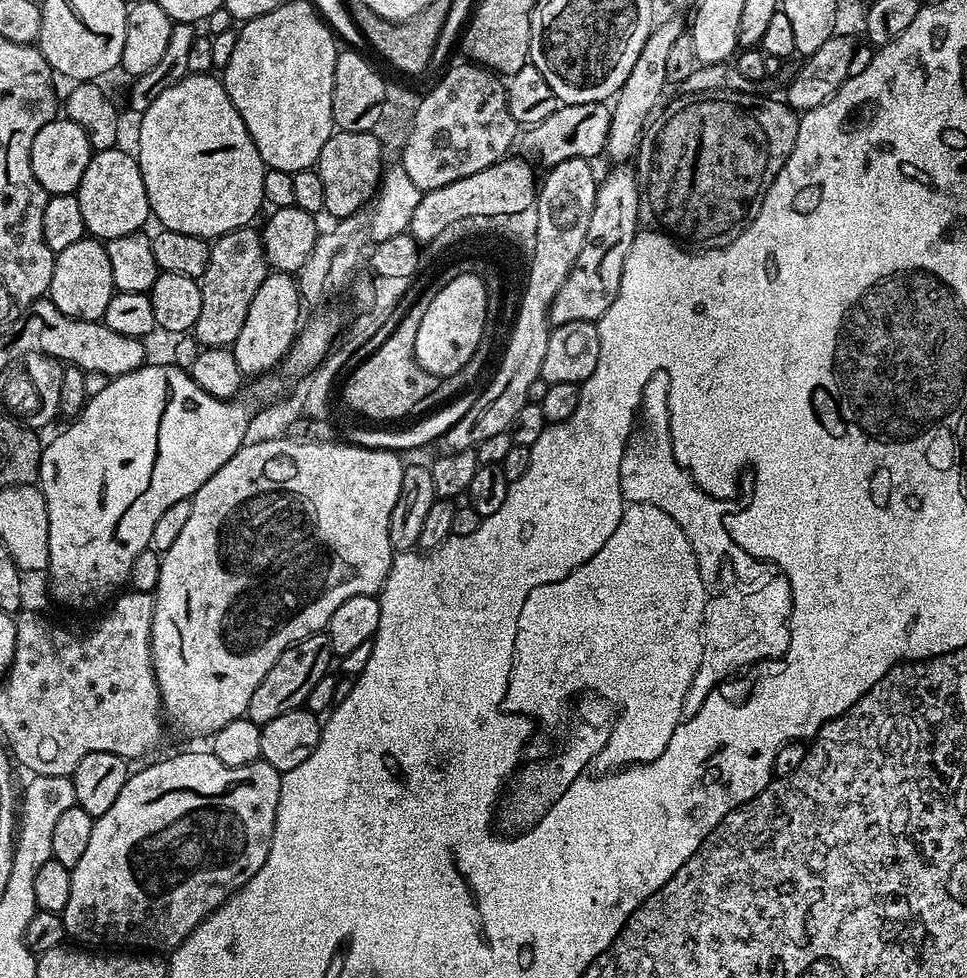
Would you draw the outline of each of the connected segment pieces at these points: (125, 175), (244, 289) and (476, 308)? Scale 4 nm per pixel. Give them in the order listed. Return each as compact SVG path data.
M123 147L107 148L101 152L93 151L92 161L86 166L86 174L82 174L82 182L74 195L78 198L78 206L82 206L82 222L87 235L101 242L114 238L122 238L122 234L141 231L144 223L150 220L150 209L146 198L146 186L142 182L140 167L131 151L123 152Z
M255 227L230 230L224 236L215 237L208 249L208 265L200 277L202 311L194 329L196 341L206 348L227 348L238 338L242 325L246 323L246 310L258 286L262 286L270 271L264 257L264 242Z
M470 272L446 282L442 290L438 290L434 302L430 302L430 307L426 309L426 315L422 318L422 323L418 325L418 338L414 338L414 354L418 366L437 378L457 373L462 366L469 362L471 355L478 347L478 342L483 336L483 323L486 322L487 286L485 277Z

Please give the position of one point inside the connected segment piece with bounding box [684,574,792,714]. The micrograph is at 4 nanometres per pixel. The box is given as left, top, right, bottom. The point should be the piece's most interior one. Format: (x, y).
(741, 628)

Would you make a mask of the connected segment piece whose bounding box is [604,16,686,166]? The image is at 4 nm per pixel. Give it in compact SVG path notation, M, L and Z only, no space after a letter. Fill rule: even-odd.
M676 16L662 21L661 24L659 21L646 38L646 46L642 46L642 54L638 54L638 58L634 62L634 70L630 70L630 78L626 78L626 82L622 82L620 91L616 93L614 103L611 105L612 121L608 131L608 141L604 147L604 152L613 160L611 162L613 165L623 165L635 157L644 129L653 119L654 113L661 103L660 95L663 94L664 88L666 89L668 84L666 78L667 56L674 47L674 42L679 36L685 35L685 32L685 21L683 24ZM656 103L658 103L657 108Z

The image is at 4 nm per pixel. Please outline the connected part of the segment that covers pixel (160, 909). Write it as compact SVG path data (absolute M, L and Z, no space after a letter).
M210 750L204 752L180 752L169 760L160 760L157 764L148 764L141 772L133 771L129 775L126 786L122 786L122 794L106 810L106 814L95 817L90 830L90 842L86 851L82 854L78 866L70 871L72 881L70 882L70 902L66 902L63 910L64 931L73 941L84 946L116 946L112 944L125 944L128 950L160 950L165 948L171 950L177 948L186 937L189 936L208 917L215 908L226 903L226 901L237 892L245 882L254 878L258 870L266 862L266 854L270 854L270 842L274 834L274 822L278 810L278 798L280 797L280 777L274 766L265 764L258 759L250 766L222 766L218 758Z

